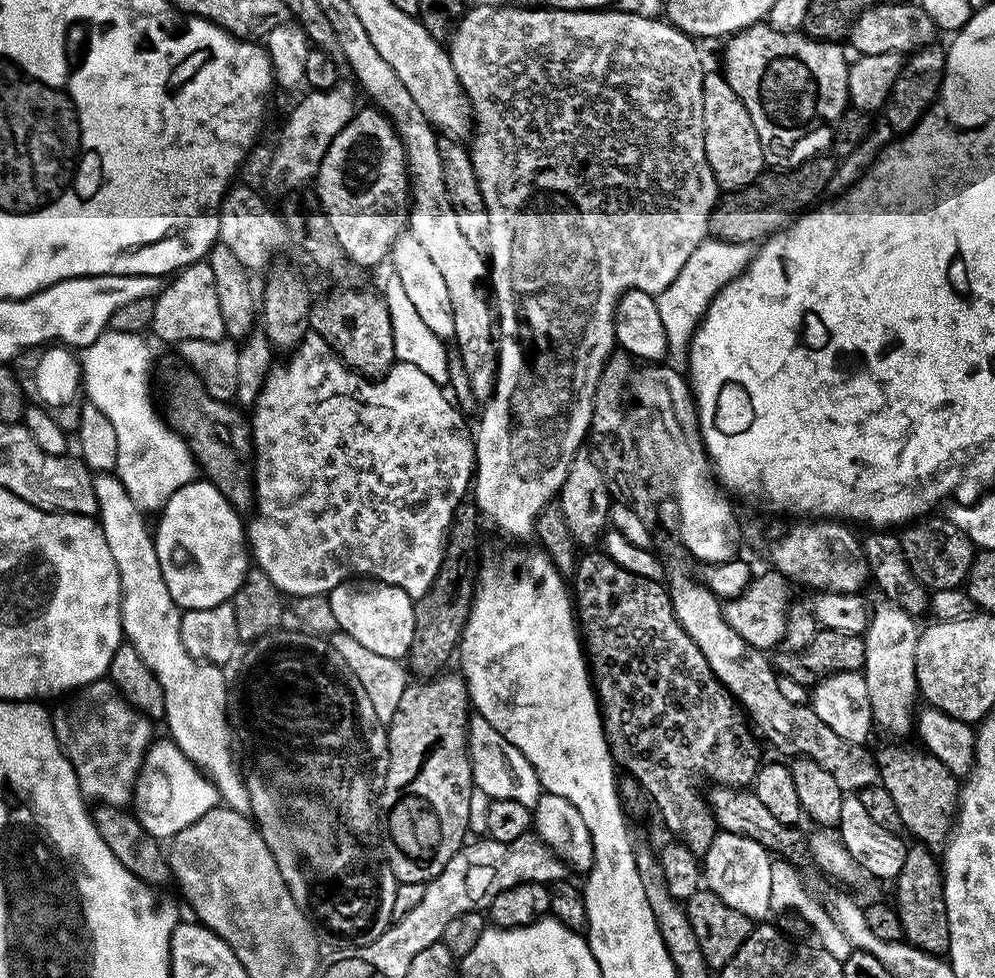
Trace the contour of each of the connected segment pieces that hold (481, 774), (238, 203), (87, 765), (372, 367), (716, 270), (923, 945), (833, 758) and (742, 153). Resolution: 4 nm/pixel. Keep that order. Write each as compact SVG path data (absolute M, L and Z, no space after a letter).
M479 714L469 715L468 718L468 756L472 760L472 783L475 791L485 792L489 800L509 800L510 802L522 802L522 806L533 809L539 801L542 793L540 779L530 766L526 754L518 750L486 718Z
M233 183L220 204L218 240L219 243L228 247L230 254L234 254L234 258L238 258L238 262L242 262L244 268L264 270L273 263L272 255L283 244L289 243L288 231L284 229L284 221L280 219L279 215L273 209L271 212L264 206L265 197L259 191L256 193L254 189L247 188L246 185L240 183Z
M111 679L95 680L85 688L77 688L67 698L61 699L55 709L51 709L52 729L60 749L70 762L76 775L76 785L80 787L80 795L85 801L95 802L100 806L121 808L131 805L132 790L136 786L136 776L144 765L144 756L154 742L152 736L153 721L138 708L132 707L127 698L116 689Z
M336 290L325 300L311 305L310 324L315 332L331 346L346 367L369 378L385 376L397 363L394 350L394 330L390 326L390 310L383 295L376 292Z
M715 238L705 239L700 243L697 250L690 254L678 277L666 288L666 290L655 295L658 314L661 315L663 329L666 330L668 342L668 365L676 373L685 375L688 365L688 350L692 341L692 335L701 318L708 309L710 302L717 294L748 268L749 262L754 255L754 248L751 244L730 243L726 240Z
M916 842L913 845L908 848L906 862L902 862L902 870L894 878L894 907L902 922L904 940L932 956L943 957L950 946L950 930L946 922L942 864L937 853L927 844Z
M676 576L669 583L669 596L673 606L674 616L685 630L690 639L700 648L707 664L713 674L728 689L729 693L737 700L737 703L745 710L751 718L753 725L762 728L771 742L788 758L804 756L812 761L818 762L820 766L830 770L837 779L838 786L845 790L845 793L854 794L868 788L879 781L879 768L876 765L875 755L865 745L854 745L839 738L838 734L830 728L814 713L811 705L794 703L782 696L778 689L778 674L768 656L761 650L751 647L745 640L727 623L724 618L723 605L719 598L705 585L693 577Z
M705 71L702 82L702 114L704 115L704 141L706 158L721 189L745 188L765 171L762 142L758 142L758 130L742 106L742 98L730 90L730 82L719 71Z

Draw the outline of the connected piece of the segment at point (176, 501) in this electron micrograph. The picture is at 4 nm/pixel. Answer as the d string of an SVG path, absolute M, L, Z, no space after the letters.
M195 478L165 501L158 517L160 521L154 524L156 553L162 566L162 574L166 578L166 590L170 590L170 598L174 598L176 607L181 610L209 608L231 601L242 586L244 576L250 567L246 524L241 513L233 510L230 502L222 498L222 494L208 479Z

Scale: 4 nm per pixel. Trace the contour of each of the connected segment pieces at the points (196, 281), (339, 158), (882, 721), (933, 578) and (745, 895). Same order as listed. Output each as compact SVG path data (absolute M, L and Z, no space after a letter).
M207 262L188 264L179 269L165 283L160 295L155 297L154 318L152 319L151 331L156 332L160 340L222 340L225 339L224 327L222 326L222 313L218 311L218 294L214 291L214 273L211 272Z
M367 106L353 111L348 121L330 142L326 154L316 172L314 191L320 199L320 209L326 214L332 237L342 246L342 250L361 270L372 268L389 259L394 242L405 235L408 228L410 207L410 185L408 183L408 163L396 127L388 121L388 116L375 106Z
M880 602L877 608L871 609L868 628L863 633L866 658L862 671L866 690L870 694L872 719L879 731L881 728L884 732L893 732L896 738L904 738L914 728L914 709L918 701L916 647L921 634L916 624L917 617L906 610L891 602Z
M924 518L912 522L899 533L902 554L906 554L906 562L910 562L910 570L920 579L925 588L959 588L967 581L968 571L977 554L977 547L958 526L954 526L946 518L932 520Z
M717 831L714 842L702 857L702 880L707 891L718 894L726 906L746 914L753 922L765 919L772 912L770 904L770 870L773 857L758 842L733 832Z

